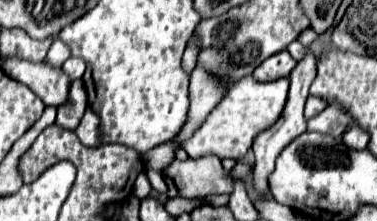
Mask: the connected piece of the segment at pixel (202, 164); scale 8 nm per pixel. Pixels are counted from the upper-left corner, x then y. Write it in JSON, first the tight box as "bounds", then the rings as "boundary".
{"bounds":[163,155,231,197],"boundary":[[[203,155],[199,159],[173,161],[163,171],[165,183],[169,185],[169,197],[207,197],[211,193],[229,193],[231,177],[221,167],[221,159],[215,155]]]}

